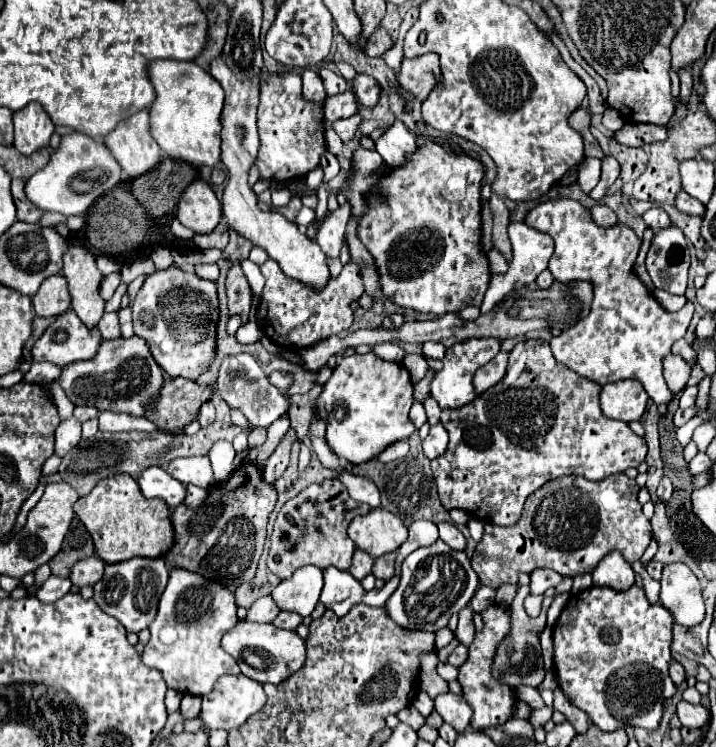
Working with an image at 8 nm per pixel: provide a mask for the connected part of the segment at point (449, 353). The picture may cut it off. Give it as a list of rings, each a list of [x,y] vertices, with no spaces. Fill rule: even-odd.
[[[468,339],[462,343],[456,343],[452,347],[447,348],[444,356],[444,369],[440,373],[434,375],[432,379],[432,397],[440,403],[440,407],[462,407],[466,403],[470,403],[476,393],[472,387],[472,377],[476,373],[478,367],[486,365],[496,353],[500,351],[500,341],[498,339]]]

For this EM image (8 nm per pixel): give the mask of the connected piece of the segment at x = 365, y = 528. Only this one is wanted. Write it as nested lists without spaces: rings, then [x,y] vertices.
[[[378,507],[368,515],[358,515],[348,527],[348,537],[358,549],[368,551],[376,559],[384,553],[396,551],[406,541],[408,531],[400,517]]]

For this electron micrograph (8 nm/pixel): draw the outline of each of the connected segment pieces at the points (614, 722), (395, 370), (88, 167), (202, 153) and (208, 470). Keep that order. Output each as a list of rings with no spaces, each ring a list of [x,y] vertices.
[[[632,585],[626,591],[590,587],[572,595],[554,625],[554,669],[562,691],[574,701],[576,707],[586,711],[590,721],[602,731],[614,731],[626,725],[644,729],[658,727],[662,703],[676,693],[676,687],[668,677],[668,665],[672,661],[672,623],[674,619],[670,611],[662,605],[650,605],[644,589],[638,585]]]
[[[366,353],[366,355],[344,357],[336,365],[336,369],[332,371],[332,377],[326,381],[326,385],[322,387],[322,393],[314,403],[314,413],[318,419],[326,423],[326,443],[336,453],[336,457],[352,465],[360,465],[370,459],[376,459],[388,445],[400,439],[408,439],[416,431],[414,423],[408,417],[412,403],[414,403],[414,397],[412,397],[412,385],[410,385],[410,375],[406,367],[400,363],[386,361],[374,353]]]
[[[70,133],[64,135],[60,145],[52,151],[50,163],[26,179],[26,197],[40,211],[54,211],[66,217],[86,215],[90,205],[120,181],[122,171],[102,141],[82,133]]]
[[[164,59],[150,63],[148,79],[156,91],[150,107],[150,133],[164,155],[196,167],[214,167],[220,161],[220,111],[224,103],[220,83],[194,61]]]
[[[184,457],[184,459],[172,459],[168,465],[168,473],[178,479],[180,483],[188,485],[194,483],[202,489],[208,489],[214,483],[212,467],[208,457]]]

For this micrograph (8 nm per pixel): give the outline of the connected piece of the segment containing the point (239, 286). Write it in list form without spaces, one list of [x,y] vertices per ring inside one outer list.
[[[232,263],[226,277],[226,297],[228,297],[228,315],[240,315],[242,325],[248,323],[250,313],[250,285],[242,273],[240,263]]]

